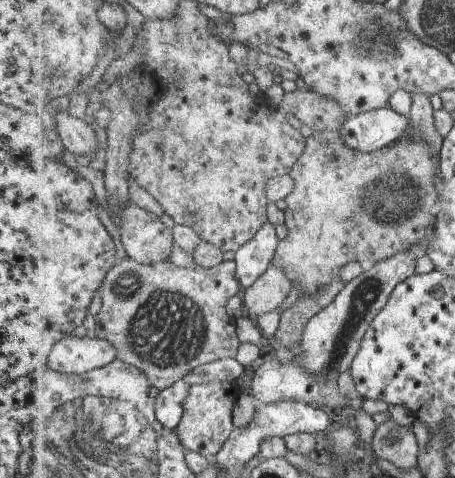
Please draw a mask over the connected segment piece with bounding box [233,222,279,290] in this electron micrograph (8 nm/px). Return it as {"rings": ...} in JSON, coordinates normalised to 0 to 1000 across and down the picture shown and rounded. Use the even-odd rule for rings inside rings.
{"rings":[[[587,464],[556,502],[514,527],[512,546],[521,552],[516,577],[534,607],[556,598],[593,563],[609,515],[613,498],[604,485],[604,471]]]}

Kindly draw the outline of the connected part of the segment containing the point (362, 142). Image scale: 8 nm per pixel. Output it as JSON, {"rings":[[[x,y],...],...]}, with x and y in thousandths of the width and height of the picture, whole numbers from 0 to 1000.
{"rings":[[[859,218],[807,238],[769,243],[749,278],[754,295],[771,310],[820,320],[864,303],[888,285],[903,251],[873,234]]]}

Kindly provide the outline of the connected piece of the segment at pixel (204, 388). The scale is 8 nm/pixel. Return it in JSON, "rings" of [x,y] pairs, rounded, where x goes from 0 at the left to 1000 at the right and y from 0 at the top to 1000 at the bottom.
{"rings":[[[503,799],[444,801],[418,812],[404,845],[400,881],[387,895],[396,923],[411,941],[448,950],[457,958],[473,954],[505,918],[519,897],[514,885],[514,849],[534,820],[521,803]]]}

